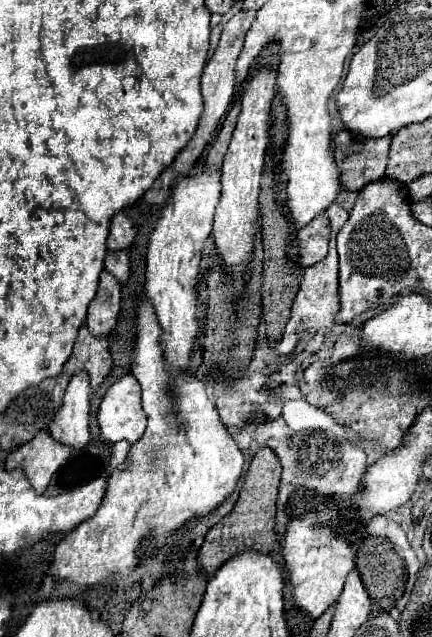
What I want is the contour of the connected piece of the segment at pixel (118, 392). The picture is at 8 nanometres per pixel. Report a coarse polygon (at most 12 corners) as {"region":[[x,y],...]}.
{"region":[[119,378],[101,398],[107,442],[133,444],[147,428],[139,382]]}

